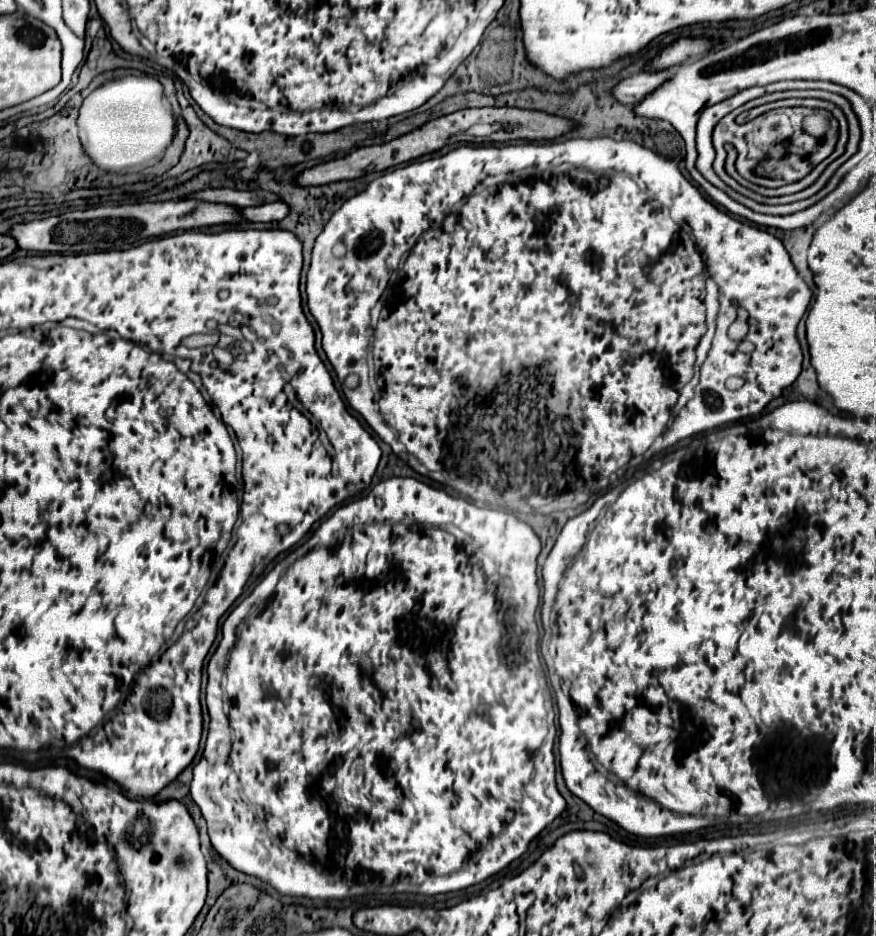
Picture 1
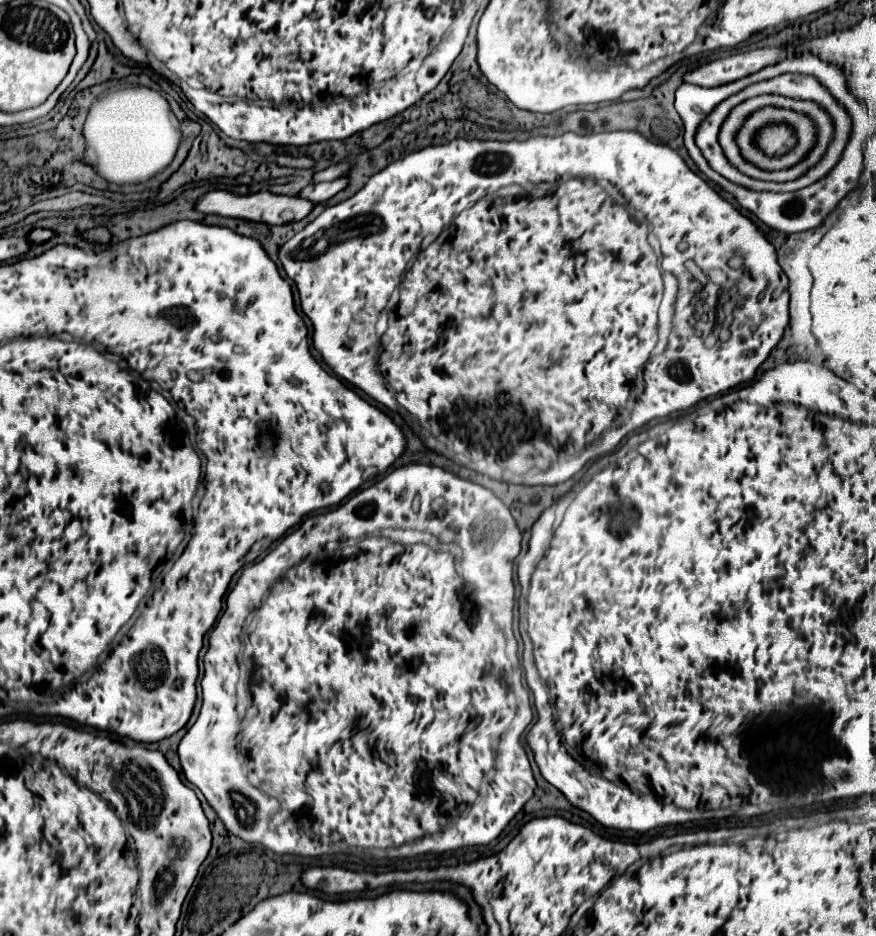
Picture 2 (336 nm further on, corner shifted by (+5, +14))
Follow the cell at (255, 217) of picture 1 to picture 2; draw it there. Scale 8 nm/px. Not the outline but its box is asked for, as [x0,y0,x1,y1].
[301,178,349,202]

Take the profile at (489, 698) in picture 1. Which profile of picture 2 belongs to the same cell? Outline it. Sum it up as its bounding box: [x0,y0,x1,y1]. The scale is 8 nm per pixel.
[179,464,535,858]

